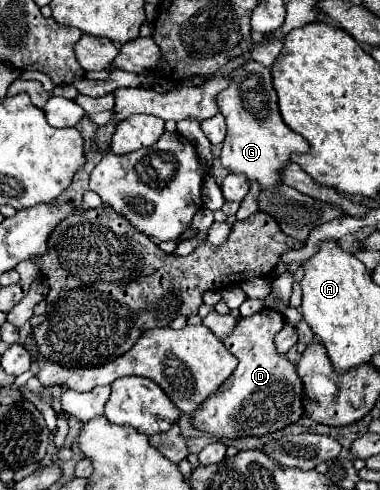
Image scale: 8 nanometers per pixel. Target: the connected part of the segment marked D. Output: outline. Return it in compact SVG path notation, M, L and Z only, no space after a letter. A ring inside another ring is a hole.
M261 309L251 317L243 317L233 335L223 339L225 347L239 359L237 369L223 383L217 395L211 395L199 411L193 413L193 425L219 439L237 439L251 435L265 435L285 425L295 423L303 415L301 407L301 379L295 365L275 351L275 335L285 327L285 319L275 309Z

